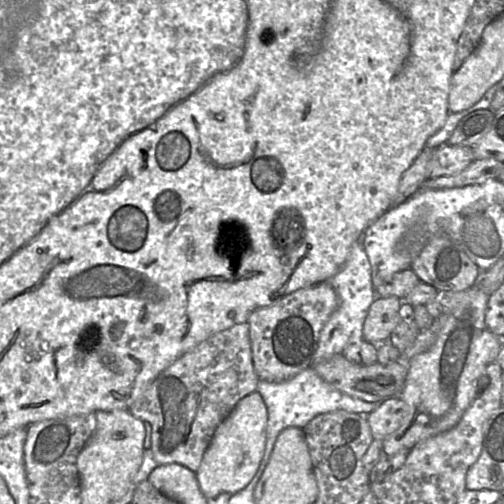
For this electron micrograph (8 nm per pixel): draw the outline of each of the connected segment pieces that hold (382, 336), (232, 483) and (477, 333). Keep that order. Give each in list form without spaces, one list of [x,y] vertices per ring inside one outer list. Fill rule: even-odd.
[[[395,296],[376,297],[363,325],[363,339],[380,345],[387,341],[399,320],[402,300]]]
[[[256,390],[242,398],[219,424],[196,472],[200,490],[207,499],[223,492],[233,495],[249,484],[263,457],[267,421],[267,407]]]
[[[476,285],[459,292],[440,291],[438,298],[443,306],[443,313],[437,318],[440,331],[435,343],[426,351],[408,361],[408,375],[401,399],[407,405],[407,412],[401,426],[383,441],[385,455],[393,456],[419,442],[440,433],[451,430],[461,420],[463,414],[479,394],[479,380],[485,375],[489,364],[495,362],[503,345],[503,339],[492,333],[485,324],[485,313],[489,295]]]

